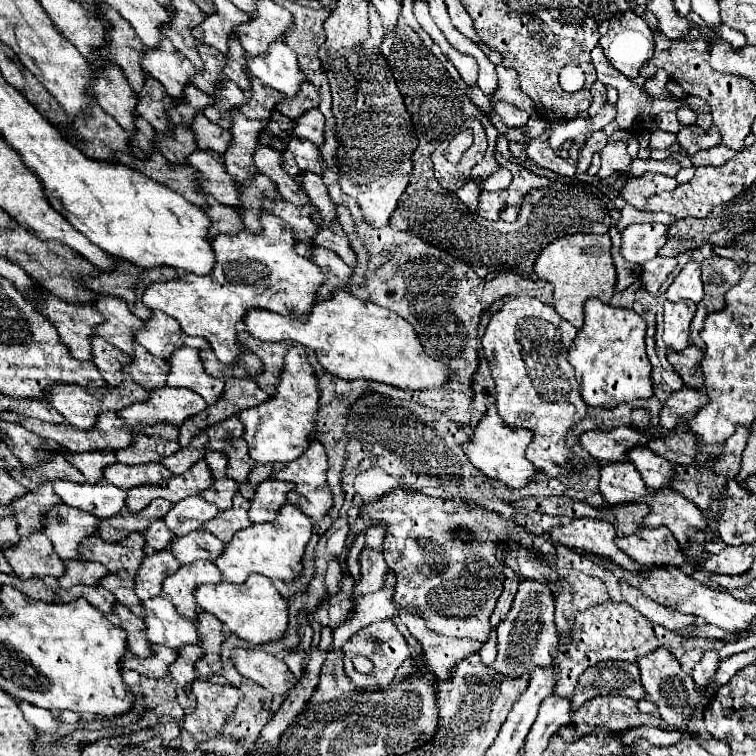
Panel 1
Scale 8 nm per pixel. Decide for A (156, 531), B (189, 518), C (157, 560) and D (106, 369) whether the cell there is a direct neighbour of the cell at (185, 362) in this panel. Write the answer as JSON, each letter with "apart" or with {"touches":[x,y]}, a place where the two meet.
{"A":"apart","B":"apart","C":"apart","D":"apart"}

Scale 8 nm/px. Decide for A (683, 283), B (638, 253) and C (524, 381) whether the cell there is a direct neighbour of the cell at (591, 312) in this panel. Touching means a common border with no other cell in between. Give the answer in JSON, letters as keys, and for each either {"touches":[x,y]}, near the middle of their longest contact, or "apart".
{"A":"apart","B":"apart","C":{"touches":[574,370]}}

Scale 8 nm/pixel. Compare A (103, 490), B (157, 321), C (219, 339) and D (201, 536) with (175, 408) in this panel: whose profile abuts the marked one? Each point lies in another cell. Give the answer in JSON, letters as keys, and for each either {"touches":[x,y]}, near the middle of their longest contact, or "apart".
{"A":"apart","B":"apart","C":"apart","D":"apart"}

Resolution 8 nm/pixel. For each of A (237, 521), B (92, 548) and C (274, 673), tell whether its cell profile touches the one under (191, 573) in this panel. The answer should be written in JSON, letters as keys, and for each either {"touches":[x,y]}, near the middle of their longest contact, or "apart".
{"A":"apart","B":"apart","C":"apart"}

